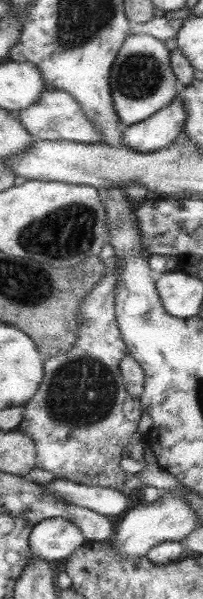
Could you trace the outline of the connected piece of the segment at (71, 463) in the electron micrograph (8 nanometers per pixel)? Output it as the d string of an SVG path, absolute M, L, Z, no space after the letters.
M113 257L103 278L83 297L79 305L81 323L74 347L43 361L43 379L37 393L23 405L23 419L16 429L35 442L35 465L39 469L53 473L55 478L129 494L129 491L125 491L125 481L129 475L121 468L120 461L123 459L123 449L137 435L137 425L144 409L138 399L127 393L120 374L119 363L127 355L127 347L115 321L115 285L119 269L120 260Z

